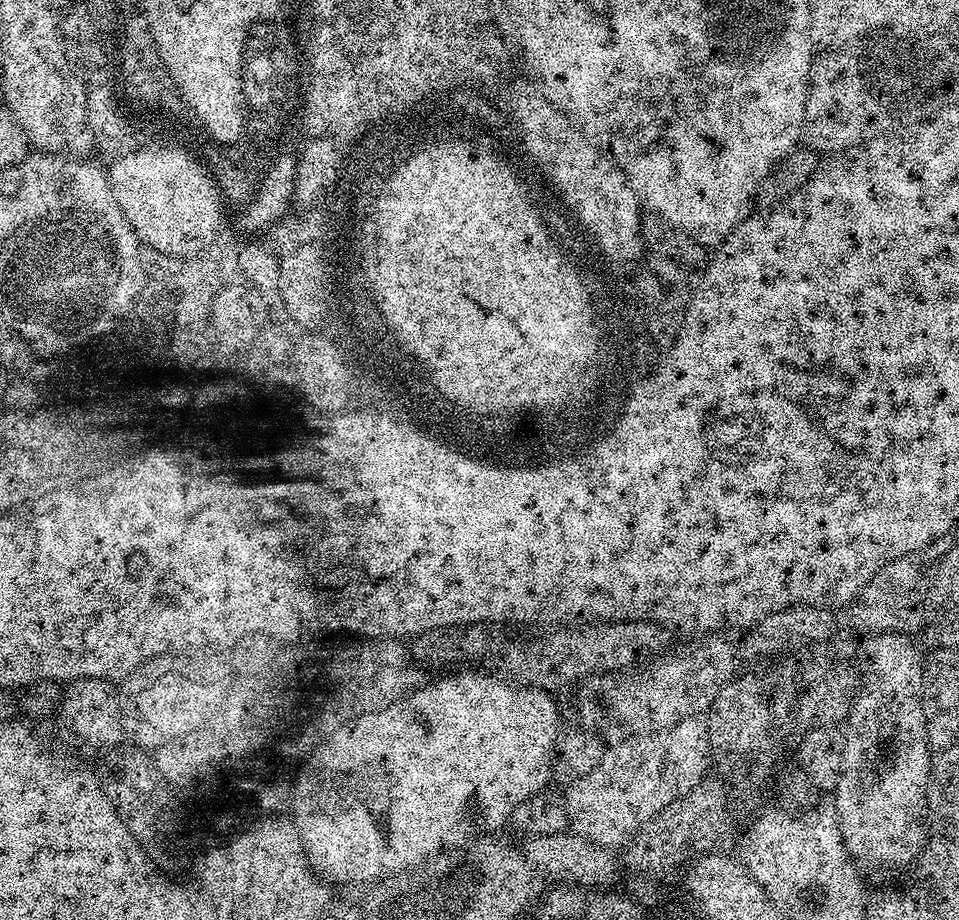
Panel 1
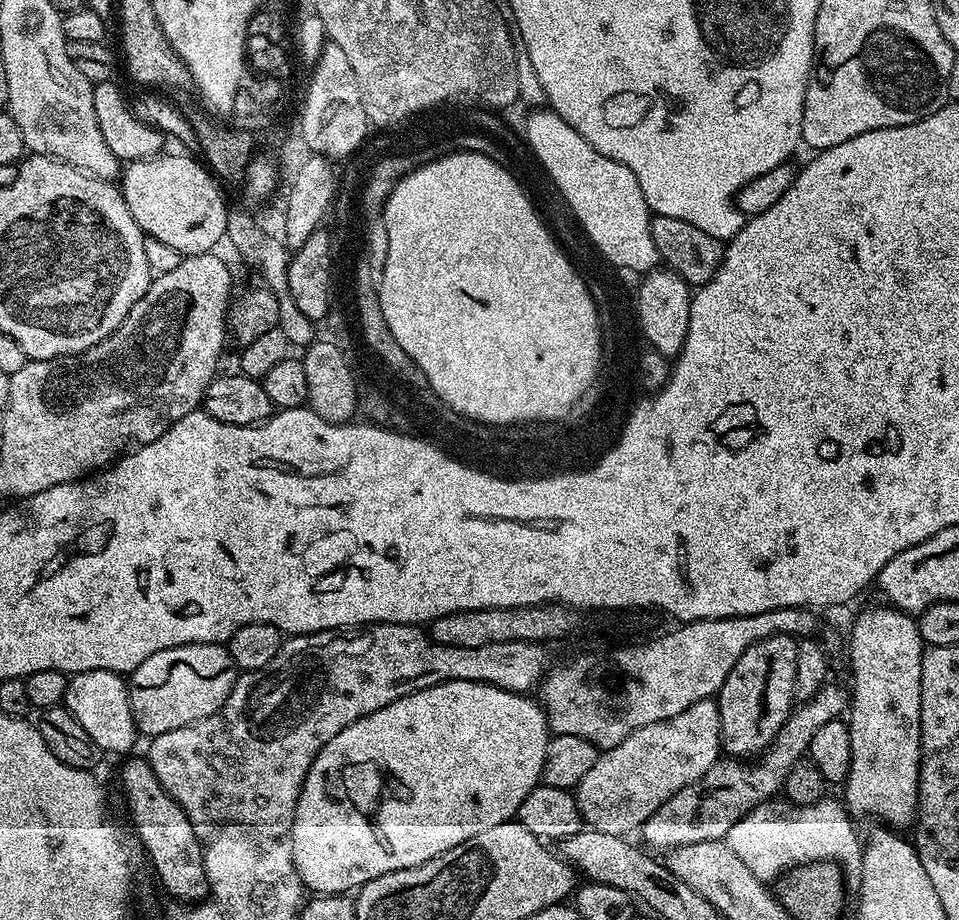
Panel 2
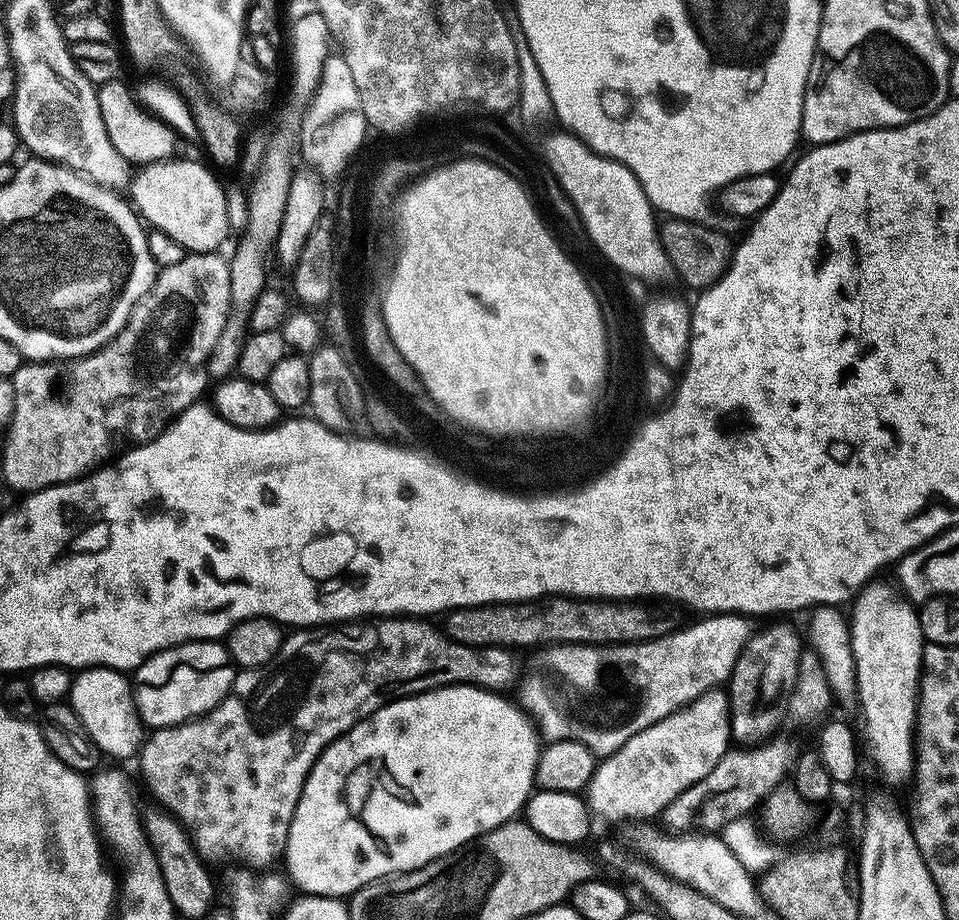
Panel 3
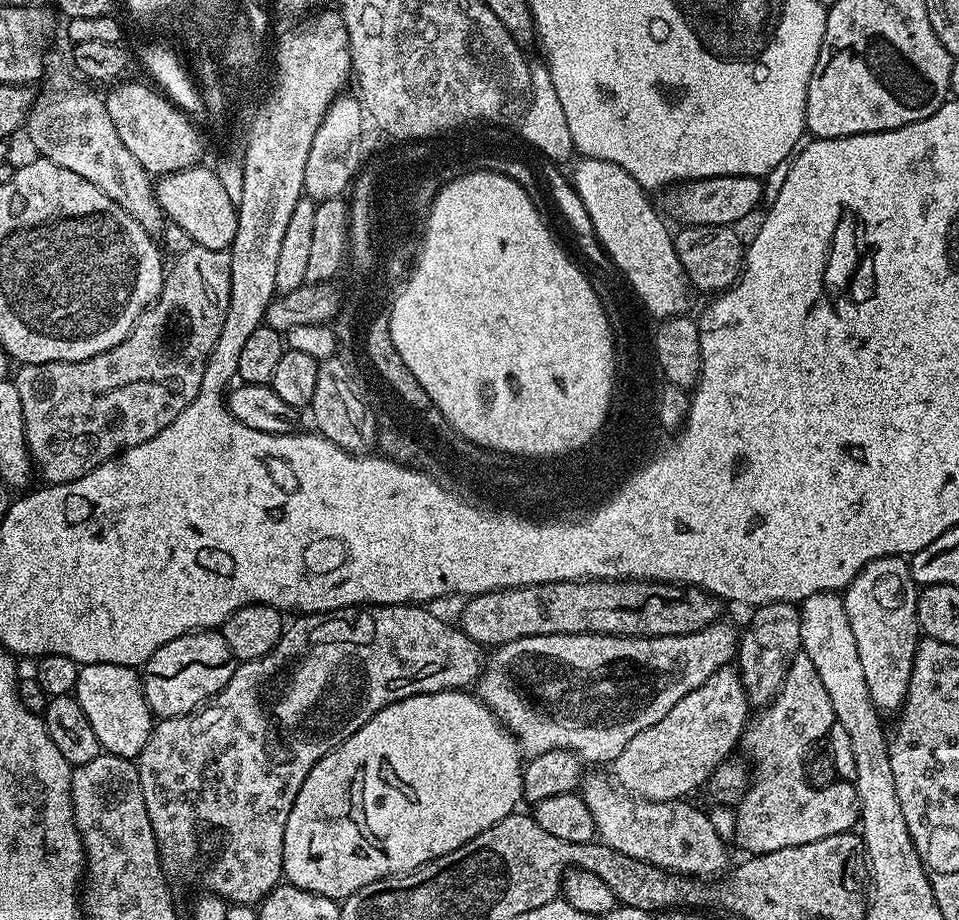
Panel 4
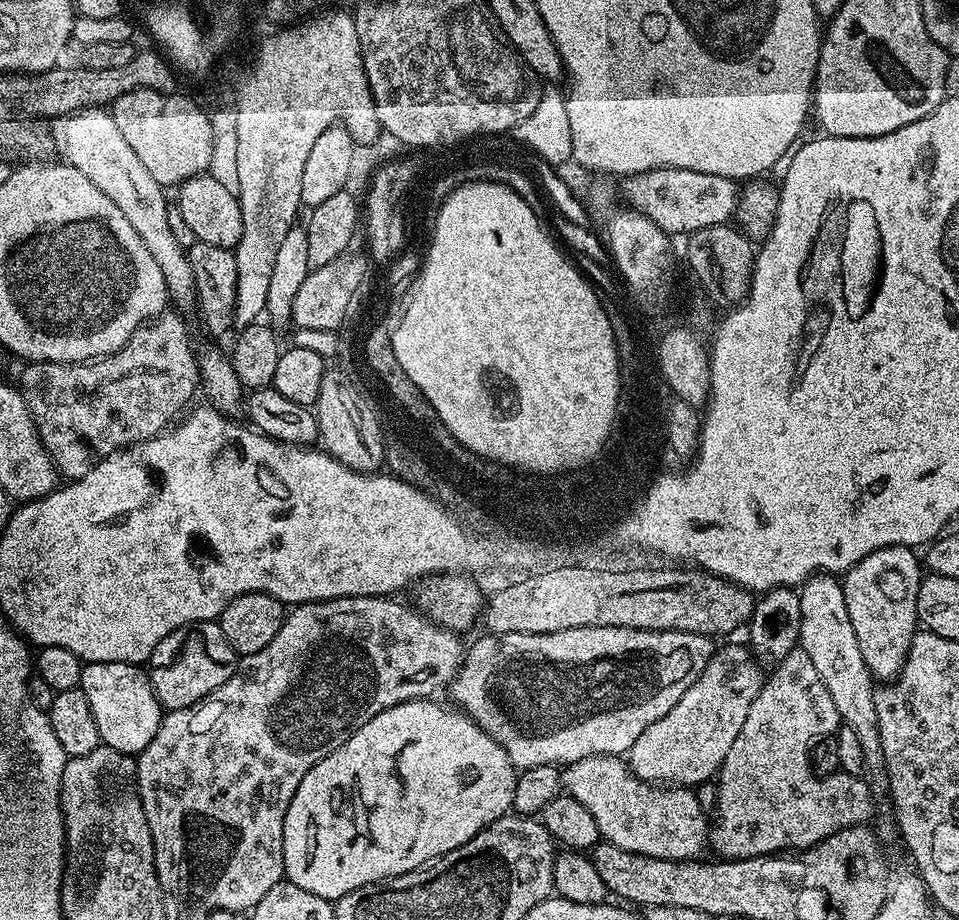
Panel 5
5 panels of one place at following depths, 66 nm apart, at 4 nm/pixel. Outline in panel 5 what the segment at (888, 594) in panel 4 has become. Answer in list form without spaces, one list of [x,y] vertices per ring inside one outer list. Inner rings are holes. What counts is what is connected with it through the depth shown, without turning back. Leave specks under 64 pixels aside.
[[[906,546],[874,550],[874,554],[866,554],[862,562],[842,576],[846,611],[850,613],[854,635],[858,637],[858,646],[866,666],[877,679],[892,680],[899,676],[914,634],[918,631],[916,607],[922,579],[922,560],[916,555],[913,549]]]

